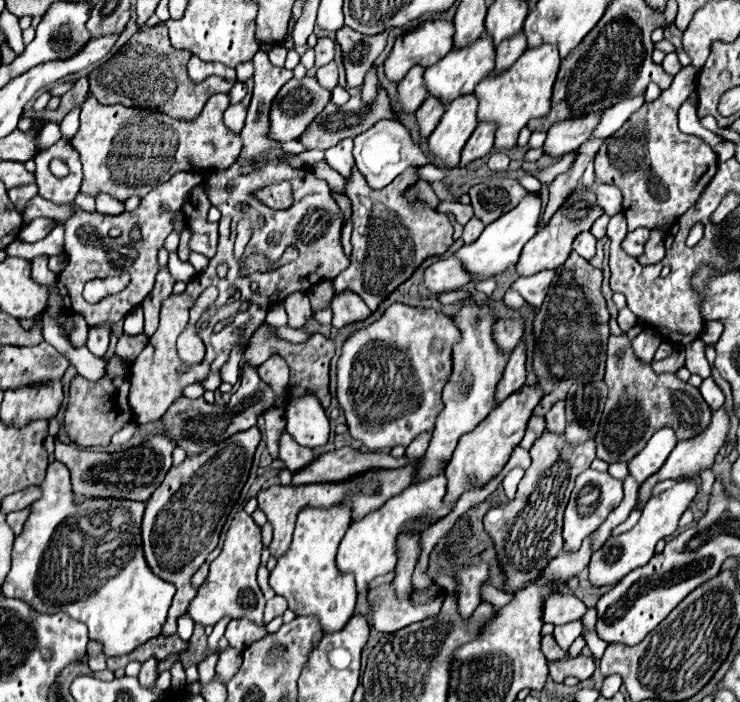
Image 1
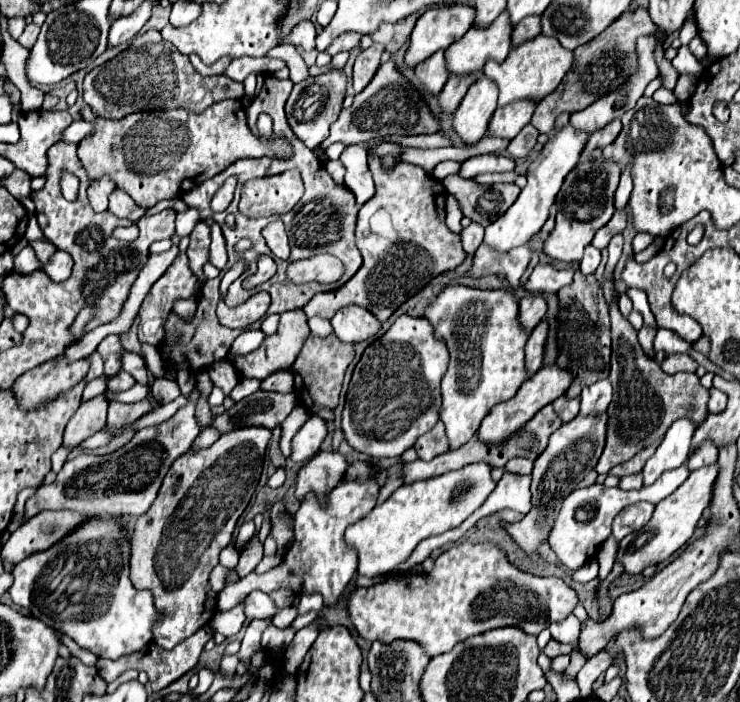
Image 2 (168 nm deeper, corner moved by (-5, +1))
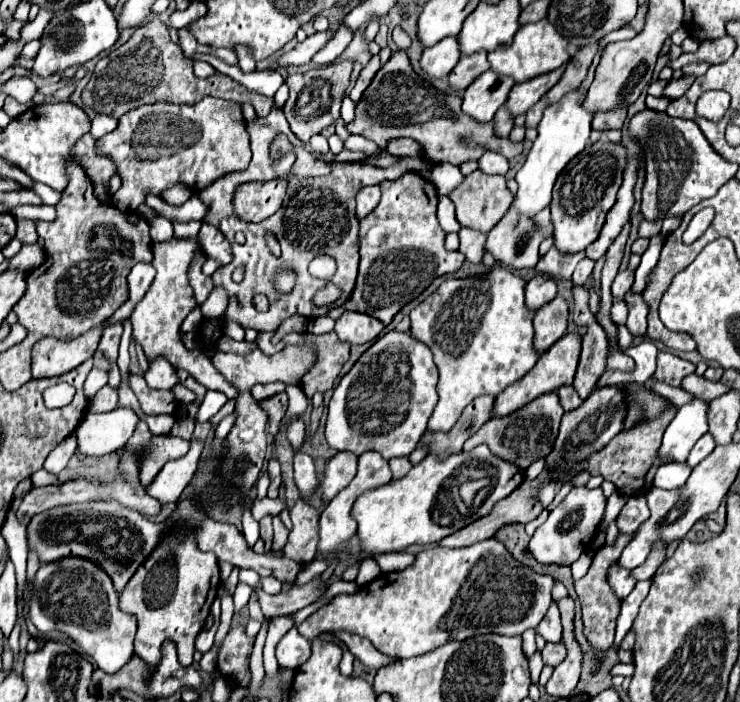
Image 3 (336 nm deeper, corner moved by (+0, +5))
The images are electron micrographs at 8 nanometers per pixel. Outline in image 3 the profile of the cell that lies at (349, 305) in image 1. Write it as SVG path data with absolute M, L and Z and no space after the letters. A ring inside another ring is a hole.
M346 311L336 321L334 331L340 341L350 343L350 345L362 345L362 343L374 341L384 331L384 323L380 323L378 319L364 315L364 313Z

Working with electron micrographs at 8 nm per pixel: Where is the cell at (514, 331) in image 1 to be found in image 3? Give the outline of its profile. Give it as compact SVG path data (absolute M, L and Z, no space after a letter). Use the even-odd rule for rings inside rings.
M536 275L526 285L526 305L536 311L556 297L556 281L546 275Z

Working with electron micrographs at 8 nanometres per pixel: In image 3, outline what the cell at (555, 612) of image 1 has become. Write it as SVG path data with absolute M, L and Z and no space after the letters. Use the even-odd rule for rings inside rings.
M498 539L478 541L462 549L430 547L420 551L404 571L382 573L358 593L338 595L298 629L306 639L312 639L312 633L316 637L330 629L344 629L366 637L392 659L410 659L448 641L464 641L474 635L522 635L546 615L552 603L552 585L550 575L538 575L518 563Z

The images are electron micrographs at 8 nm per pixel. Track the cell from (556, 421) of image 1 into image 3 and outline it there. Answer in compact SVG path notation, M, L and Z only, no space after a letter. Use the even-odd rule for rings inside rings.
M560 387L558 389L558 395L560 395L560 405L564 407L564 411L572 411L572 409L576 409L576 407L580 407L582 405L582 399L578 397L578 393L576 393L576 389L574 387Z

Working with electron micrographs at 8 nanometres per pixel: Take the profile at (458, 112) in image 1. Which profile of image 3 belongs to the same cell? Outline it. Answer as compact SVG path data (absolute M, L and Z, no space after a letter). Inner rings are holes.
M488 69L464 91L462 111L480 123L492 121L500 105L506 103L514 83L516 81L512 81L512 77L498 75Z

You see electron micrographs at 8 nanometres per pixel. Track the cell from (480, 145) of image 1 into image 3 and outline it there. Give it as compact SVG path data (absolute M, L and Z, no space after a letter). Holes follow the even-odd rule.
M562 65L560 69L552 71L552 73L544 73L532 81L524 81L524 83L516 83L510 91L510 97L506 101L506 105L510 107L512 115L520 115L520 113L526 113L532 105L536 105L540 101L542 95L546 95L548 89L552 89L562 73L564 73L566 65Z

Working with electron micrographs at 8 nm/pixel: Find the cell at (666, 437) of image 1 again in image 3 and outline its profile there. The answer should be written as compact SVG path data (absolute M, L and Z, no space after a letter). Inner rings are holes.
M692 399L682 405L664 433L660 455L668 455L674 461L686 461L694 443L708 431L708 401Z

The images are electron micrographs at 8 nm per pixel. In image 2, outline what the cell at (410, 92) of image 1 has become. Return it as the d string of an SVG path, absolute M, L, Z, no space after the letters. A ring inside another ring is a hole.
M437 51L435 55L431 55L429 59L425 59L423 63L419 63L415 67L415 75L417 79L425 85L425 89L431 95L437 95L445 81L447 81L447 71L445 71L445 61L443 61L443 51Z

